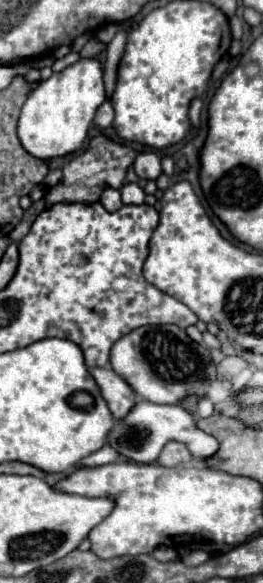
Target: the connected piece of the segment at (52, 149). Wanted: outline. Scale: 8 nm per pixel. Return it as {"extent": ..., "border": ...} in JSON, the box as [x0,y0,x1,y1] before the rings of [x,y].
{"extent":[18,59,106,159],"border":[[[78,59],[74,65],[50,79],[30,93],[18,119],[18,137],[24,149],[38,159],[52,159],[74,153],[82,147],[92,125],[96,109],[106,101],[104,69],[98,59]]]}

